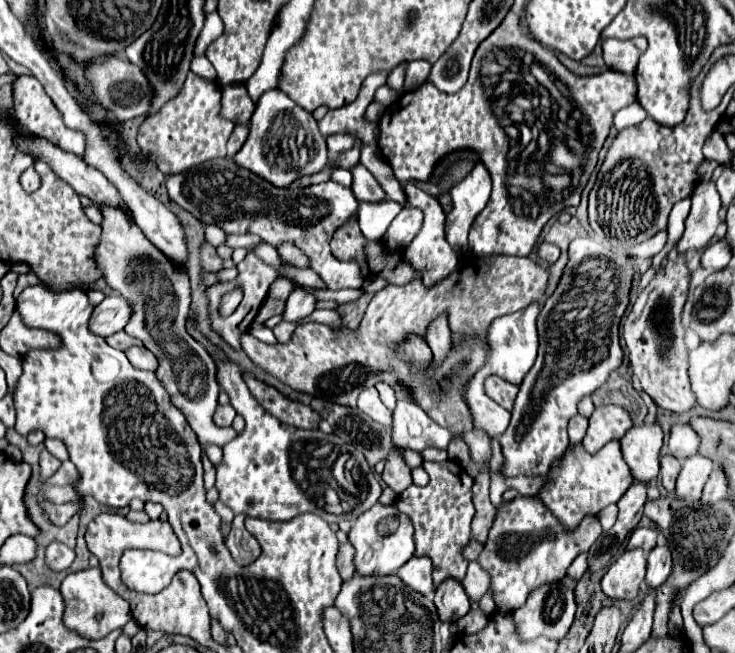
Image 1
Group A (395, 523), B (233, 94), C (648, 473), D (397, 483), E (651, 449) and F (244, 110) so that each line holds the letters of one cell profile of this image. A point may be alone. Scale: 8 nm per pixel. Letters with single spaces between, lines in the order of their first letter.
A
B F
C E
D

